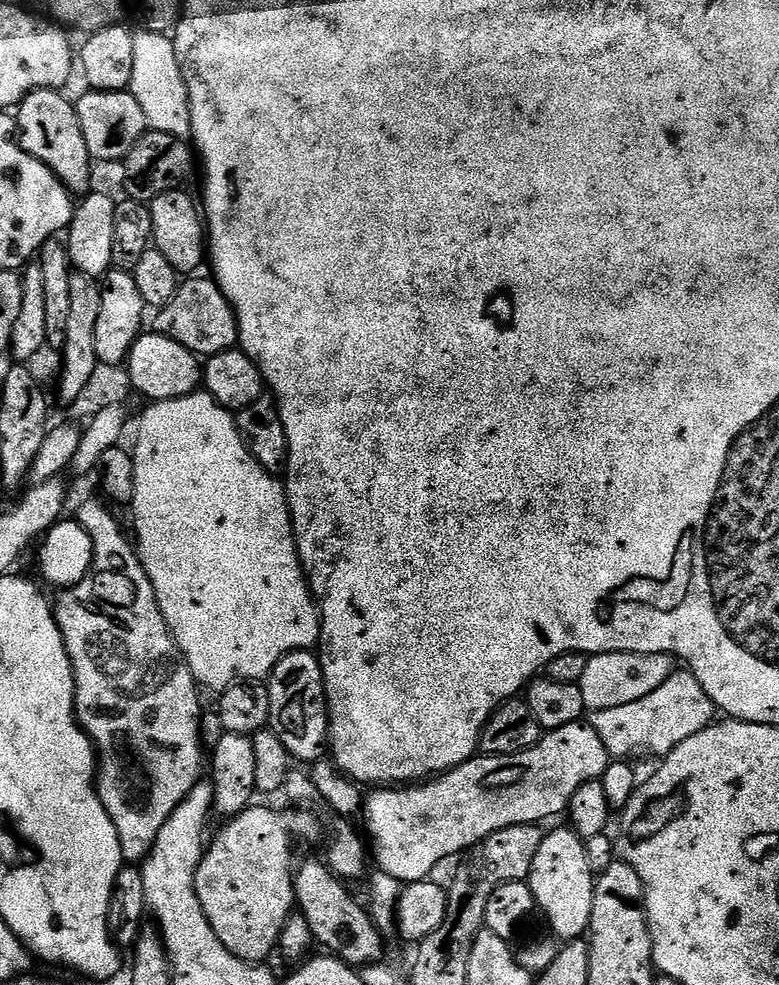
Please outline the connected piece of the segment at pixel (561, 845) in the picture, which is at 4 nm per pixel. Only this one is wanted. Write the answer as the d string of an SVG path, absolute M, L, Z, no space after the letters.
M564 826L557 832L549 831L542 846L538 846L538 858L530 877L530 887L535 907L544 911L548 924L557 937L565 941L581 939L592 927L592 907L597 877L592 876L592 860L588 857L589 845L581 840L571 827Z

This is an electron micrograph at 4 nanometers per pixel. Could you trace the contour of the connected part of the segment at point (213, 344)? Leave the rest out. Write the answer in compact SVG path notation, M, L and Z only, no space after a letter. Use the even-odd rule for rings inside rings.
M204 274L185 279L179 290L174 294L174 298L170 298L170 302L166 302L166 306L159 309L155 316L155 331L174 342L178 342L178 346L186 346L186 350L193 352L197 358L209 358L222 354L224 351L230 351L235 349L242 340L242 329L238 326L234 305L228 301L226 294L222 294L219 283L215 279L207 280Z

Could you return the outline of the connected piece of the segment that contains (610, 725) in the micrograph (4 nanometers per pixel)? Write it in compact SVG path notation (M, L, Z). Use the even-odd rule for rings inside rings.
M691 670L673 672L654 694L646 694L646 698L638 698L638 702L630 702L627 706L614 706L614 710L593 712L590 716L592 729L602 738L602 746L606 746L609 757L633 758L632 756L667 756L686 738L694 738L709 724L713 723L718 709L706 694L702 682Z

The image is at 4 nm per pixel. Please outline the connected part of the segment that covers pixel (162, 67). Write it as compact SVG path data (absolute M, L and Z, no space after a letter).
M156 34L148 39L152 40L137 38L134 42L134 74L130 90L134 98L138 98L138 106L142 106L142 114L146 114L151 131L174 134L181 138L191 137L194 122L190 118L188 81L177 45L168 34Z

